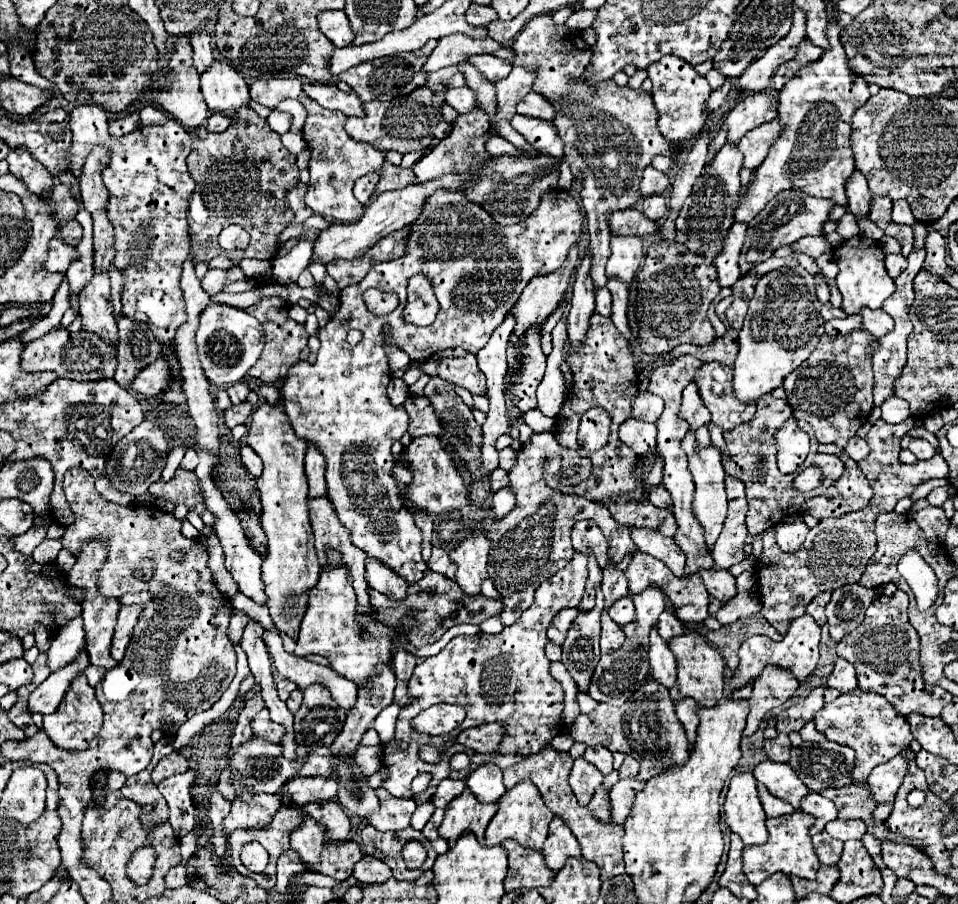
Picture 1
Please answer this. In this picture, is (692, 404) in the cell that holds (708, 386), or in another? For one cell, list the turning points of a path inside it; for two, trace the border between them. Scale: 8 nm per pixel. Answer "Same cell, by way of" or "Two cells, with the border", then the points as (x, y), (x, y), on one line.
Two cells, with the border (694, 381), (699, 387), (699, 394), (705, 406), (710, 412), (710, 422)

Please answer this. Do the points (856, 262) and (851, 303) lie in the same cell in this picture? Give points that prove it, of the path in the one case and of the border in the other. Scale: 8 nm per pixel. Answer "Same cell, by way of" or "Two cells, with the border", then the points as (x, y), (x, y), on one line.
Same cell, by way of (850, 284)

